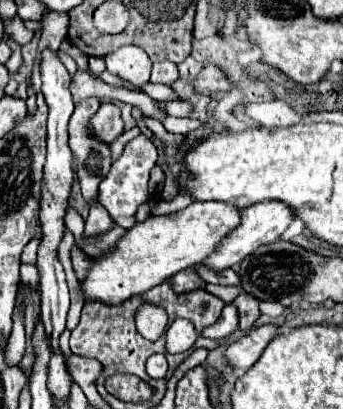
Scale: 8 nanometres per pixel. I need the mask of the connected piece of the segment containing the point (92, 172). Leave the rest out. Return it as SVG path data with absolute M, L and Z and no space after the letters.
M84 99L76 105L72 117L70 117L70 149L72 149L72 155L76 159L76 177L82 185L82 197L88 205L92 205L98 197L98 185L102 183L102 179L106 177L106 173L110 171L112 167L112 151L110 151L110 145L100 141L94 133L92 133L92 127L90 127L90 119L94 117L94 113L98 111L100 107L100 101L98 99Z

